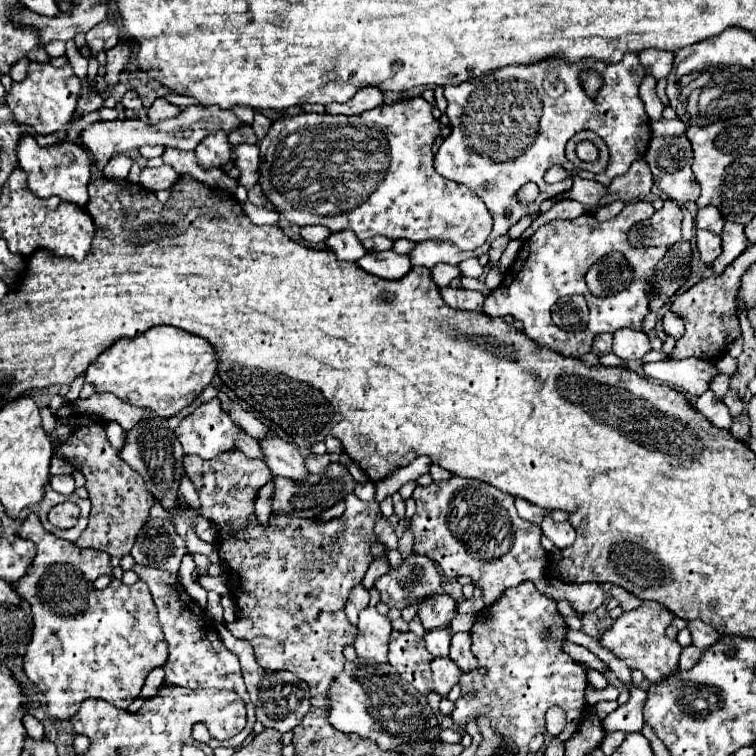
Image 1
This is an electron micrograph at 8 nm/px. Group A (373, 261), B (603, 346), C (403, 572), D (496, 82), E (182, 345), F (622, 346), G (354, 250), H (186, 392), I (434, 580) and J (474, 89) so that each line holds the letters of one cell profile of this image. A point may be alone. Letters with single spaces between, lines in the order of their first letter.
A
B
C I
D J
E H
F
G

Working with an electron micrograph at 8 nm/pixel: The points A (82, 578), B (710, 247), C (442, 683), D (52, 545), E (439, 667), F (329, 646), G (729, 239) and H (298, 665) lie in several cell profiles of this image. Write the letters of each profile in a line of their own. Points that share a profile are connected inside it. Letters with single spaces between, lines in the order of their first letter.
A D
B
C E
F H
G

